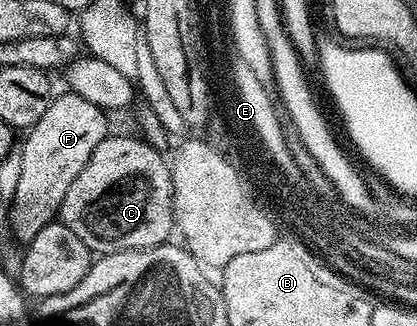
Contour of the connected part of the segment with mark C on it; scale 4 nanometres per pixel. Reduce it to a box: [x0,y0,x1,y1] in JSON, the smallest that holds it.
[61,135,175,253]

